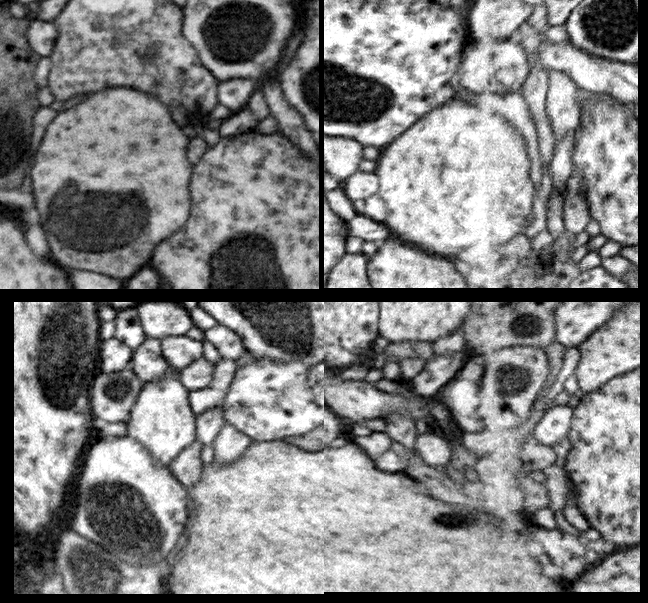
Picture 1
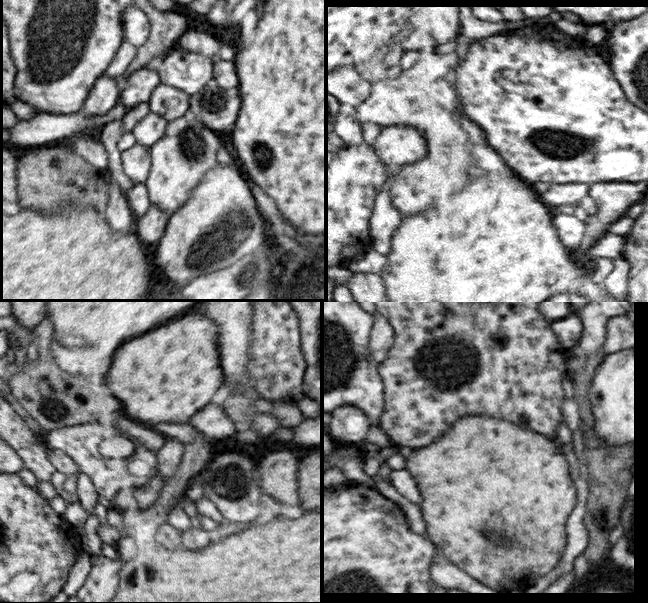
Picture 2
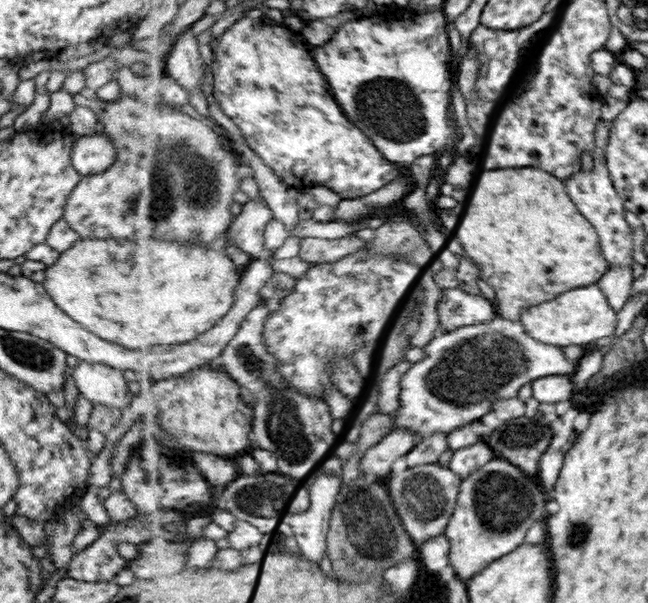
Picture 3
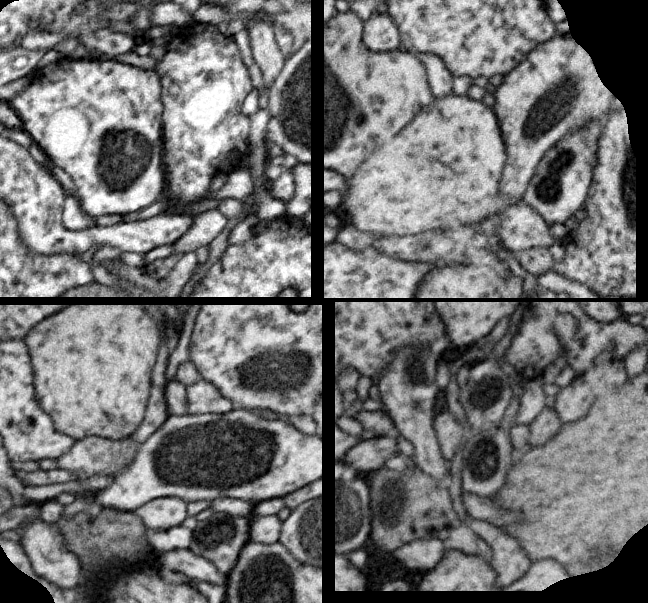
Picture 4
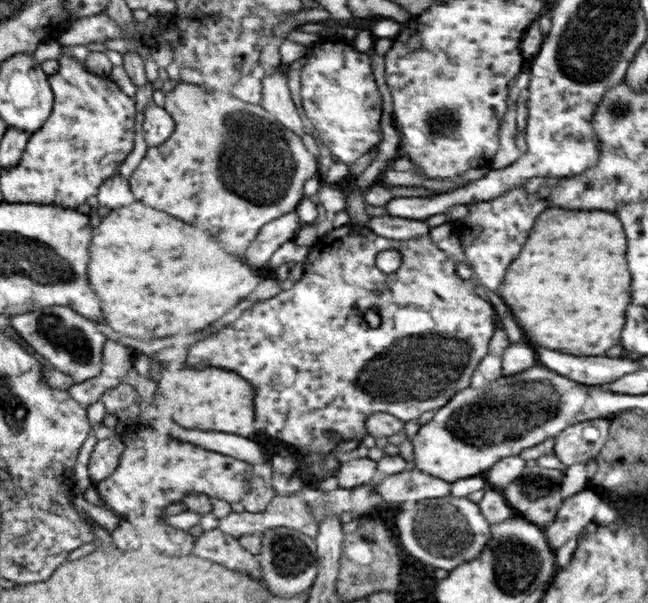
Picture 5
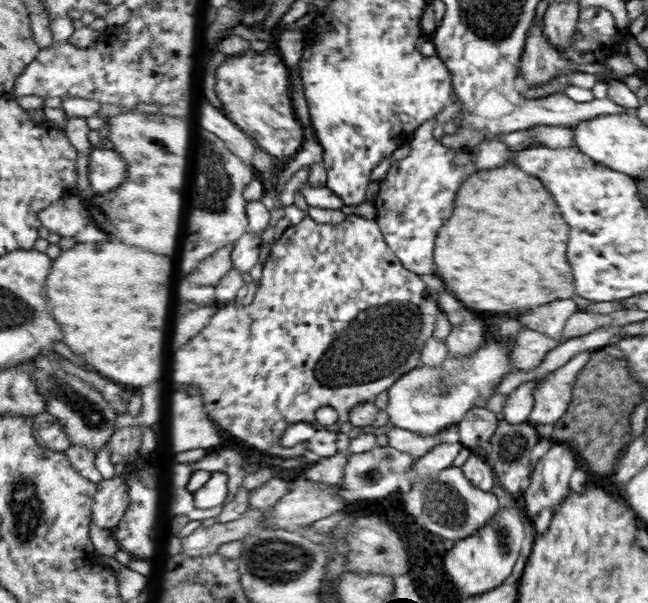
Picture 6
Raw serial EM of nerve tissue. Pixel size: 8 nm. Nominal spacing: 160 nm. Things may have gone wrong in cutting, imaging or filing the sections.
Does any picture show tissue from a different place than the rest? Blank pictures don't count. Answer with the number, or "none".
none

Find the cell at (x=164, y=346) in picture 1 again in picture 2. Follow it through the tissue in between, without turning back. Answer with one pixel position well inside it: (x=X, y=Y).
(x=140, y=86)

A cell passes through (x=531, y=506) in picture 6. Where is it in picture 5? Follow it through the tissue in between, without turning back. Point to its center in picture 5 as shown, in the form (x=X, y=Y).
(x=575, y=514)

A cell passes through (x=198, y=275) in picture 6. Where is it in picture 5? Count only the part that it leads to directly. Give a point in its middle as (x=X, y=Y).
(x=282, y=232)

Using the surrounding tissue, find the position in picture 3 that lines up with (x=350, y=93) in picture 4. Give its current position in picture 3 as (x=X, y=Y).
(x=150, y=188)

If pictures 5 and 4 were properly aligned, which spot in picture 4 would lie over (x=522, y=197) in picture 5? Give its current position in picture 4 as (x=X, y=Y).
(x=92, y=262)

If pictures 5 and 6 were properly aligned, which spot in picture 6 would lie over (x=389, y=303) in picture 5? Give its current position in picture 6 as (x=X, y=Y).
(x=334, y=292)

